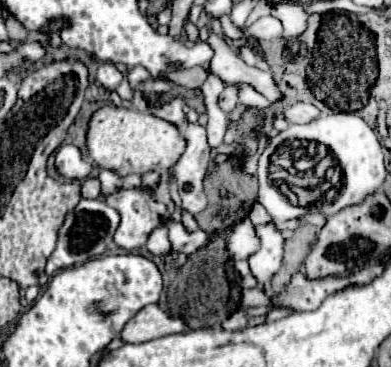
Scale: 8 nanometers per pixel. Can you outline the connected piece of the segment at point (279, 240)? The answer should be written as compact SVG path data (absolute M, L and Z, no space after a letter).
M265 224L265 226L255 226L255 228L261 238L261 248L249 258L249 266L251 266L251 274L261 284L269 284L271 276L281 266L285 238L275 230L275 224Z

